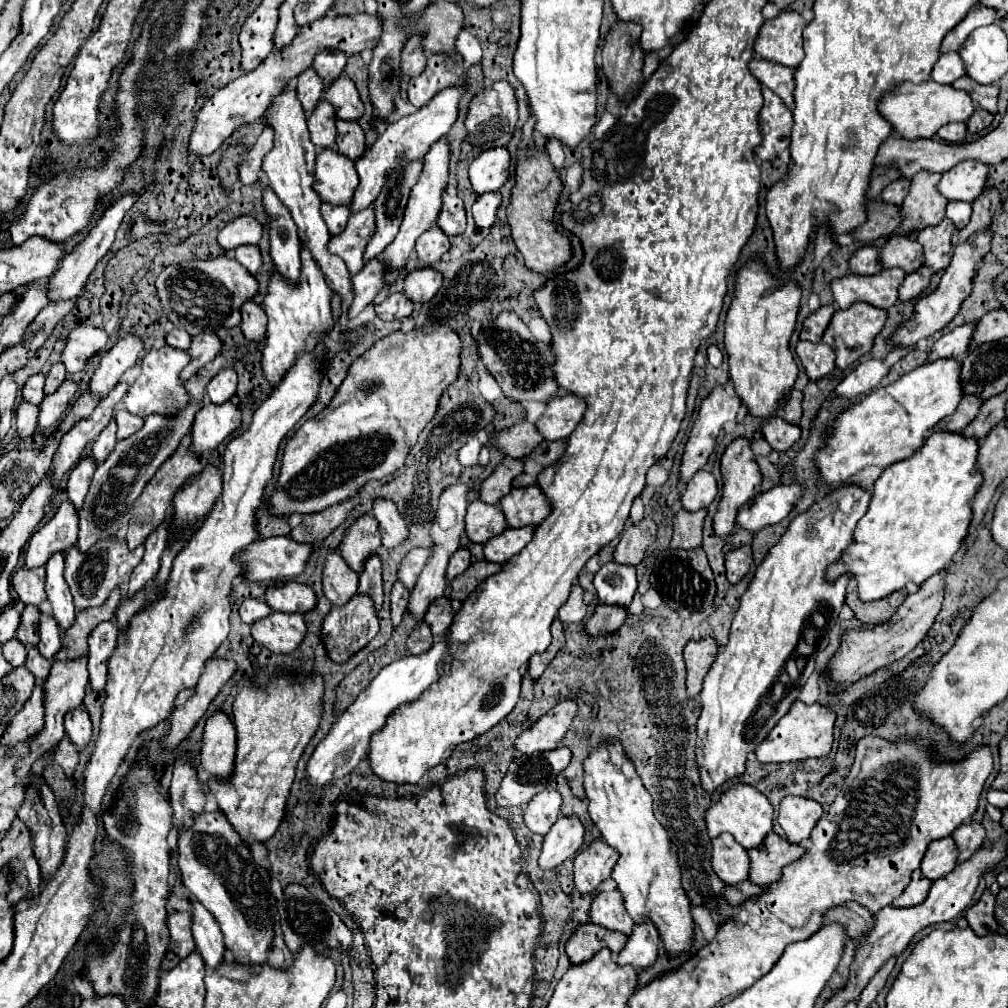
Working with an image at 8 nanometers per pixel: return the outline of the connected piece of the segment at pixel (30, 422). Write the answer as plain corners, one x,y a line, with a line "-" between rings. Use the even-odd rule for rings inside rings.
21,402
17,406
17,432
21,438
29,438
39,428
39,408
31,402

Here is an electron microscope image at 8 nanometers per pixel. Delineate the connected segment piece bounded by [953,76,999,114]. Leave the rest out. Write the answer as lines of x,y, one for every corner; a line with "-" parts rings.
963,76
959,80
953,82
953,88
965,90
975,104
979,104
981,108
989,110
989,112
997,112
997,96
999,96
999,84
973,84
973,80
969,80
969,76

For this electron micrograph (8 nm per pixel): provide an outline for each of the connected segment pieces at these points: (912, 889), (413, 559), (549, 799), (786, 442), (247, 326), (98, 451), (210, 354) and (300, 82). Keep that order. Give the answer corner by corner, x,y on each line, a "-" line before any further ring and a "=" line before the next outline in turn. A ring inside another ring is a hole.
917,870
917,872
913,872
911,884
905,888
905,892
891,906
893,908
911,908
911,906
917,906
917,904
921,904
927,898
929,888
931,888
931,882
925,880
921,870
=
417,548
413,552
409,552
409,556
405,556
405,560
401,562
401,572
399,572
399,580
413,590
417,584
417,576
421,574
421,570
425,568
429,560
429,548
=
543,790
525,806
523,818
531,832
545,836
555,824
561,810
561,794
557,790
=
775,416
775,420
767,420
761,430
763,430
763,434
765,434
765,440
767,440
767,442
771,444
771,448
777,450
777,452
789,450
789,448
801,438
801,428
785,422
785,420
779,418
779,416
=
251,300
241,306
241,332
249,342
263,342
265,340
265,326
267,326
267,314
261,306
253,304
=
111,420
109,426
101,432
101,436
97,436
97,440
93,442
93,460
97,464
105,462
109,458
109,454
115,450
115,444
117,444
117,436
115,436
115,422
=
199,334
193,338
193,344
189,348
191,364
187,364
181,370
181,378
189,380
197,370
205,368
209,362
213,362
223,350
223,340
217,334
=
307,68
305,72
301,72
301,76
297,76
297,98
305,114
313,110
315,104
321,100
321,90
323,80
317,76
317,72
313,72
313,68

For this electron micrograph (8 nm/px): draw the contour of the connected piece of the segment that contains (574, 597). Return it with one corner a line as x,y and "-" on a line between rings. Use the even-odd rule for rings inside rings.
575,584
573,590
571,590
571,596
569,596
567,602
561,606
557,618
567,626
567,624
571,624
571,622
583,620
585,616
587,616
587,604
585,604
585,600
583,600
583,588
581,588
579,584

